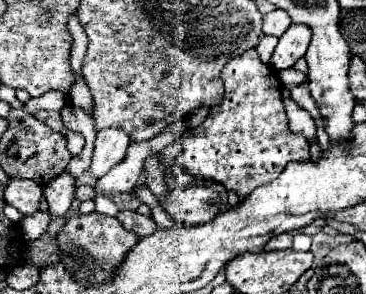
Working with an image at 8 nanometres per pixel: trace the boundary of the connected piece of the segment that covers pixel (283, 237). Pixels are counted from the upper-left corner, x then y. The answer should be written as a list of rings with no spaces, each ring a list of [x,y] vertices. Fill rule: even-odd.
[[[284,232],[284,234],[278,234],[278,236],[272,236],[266,244],[264,244],[264,250],[284,250],[284,248],[290,248],[292,246],[292,234]]]

